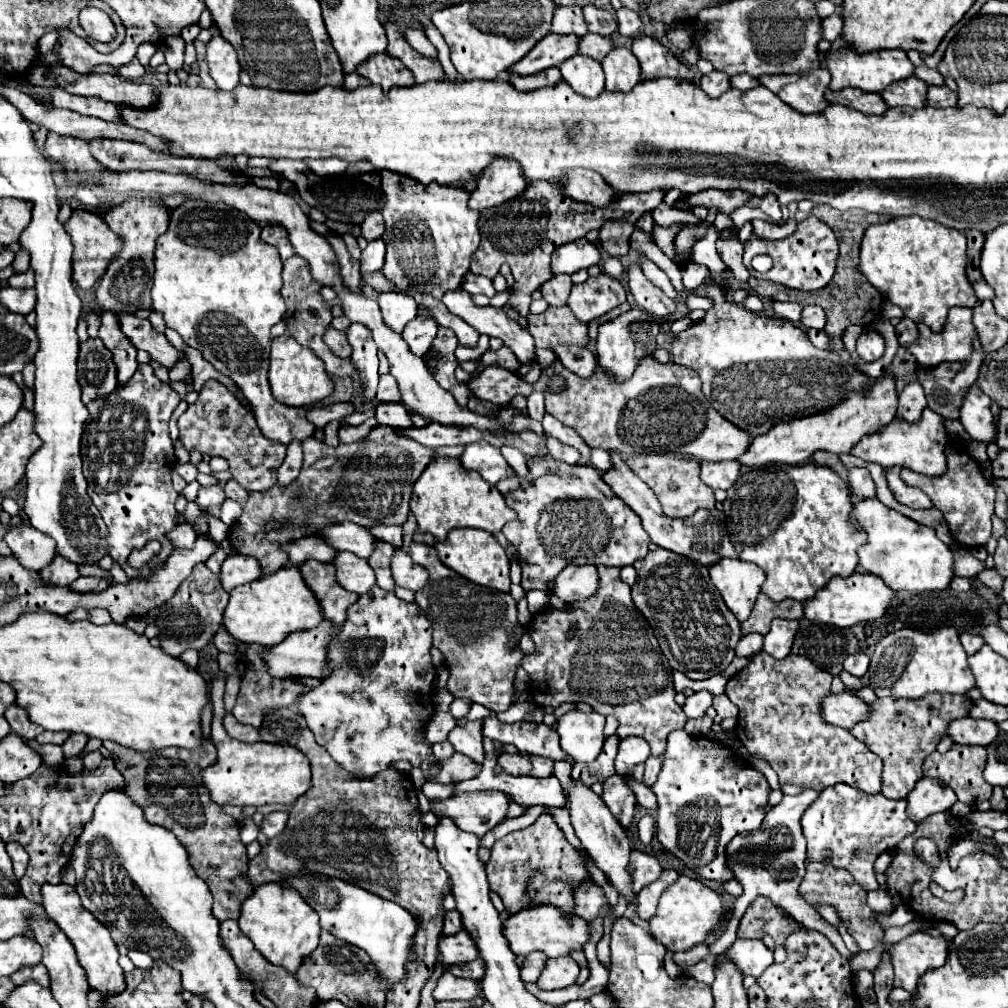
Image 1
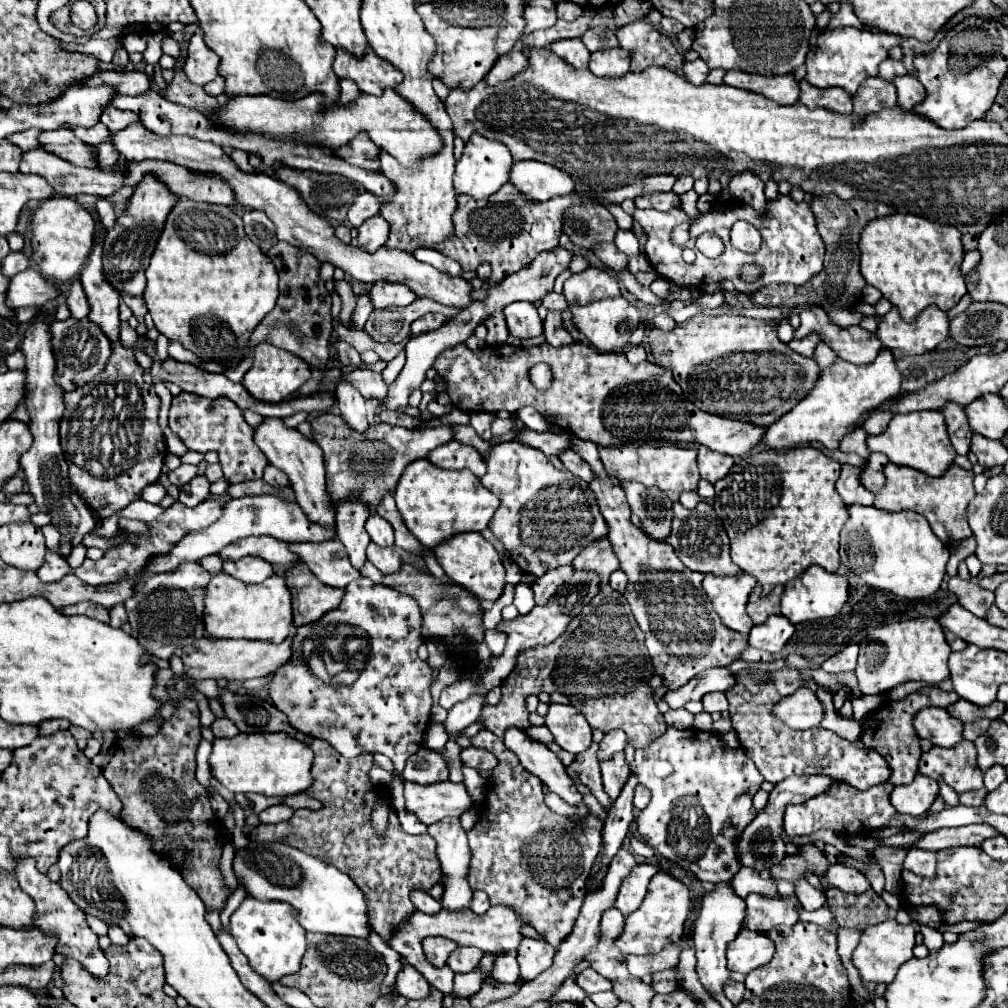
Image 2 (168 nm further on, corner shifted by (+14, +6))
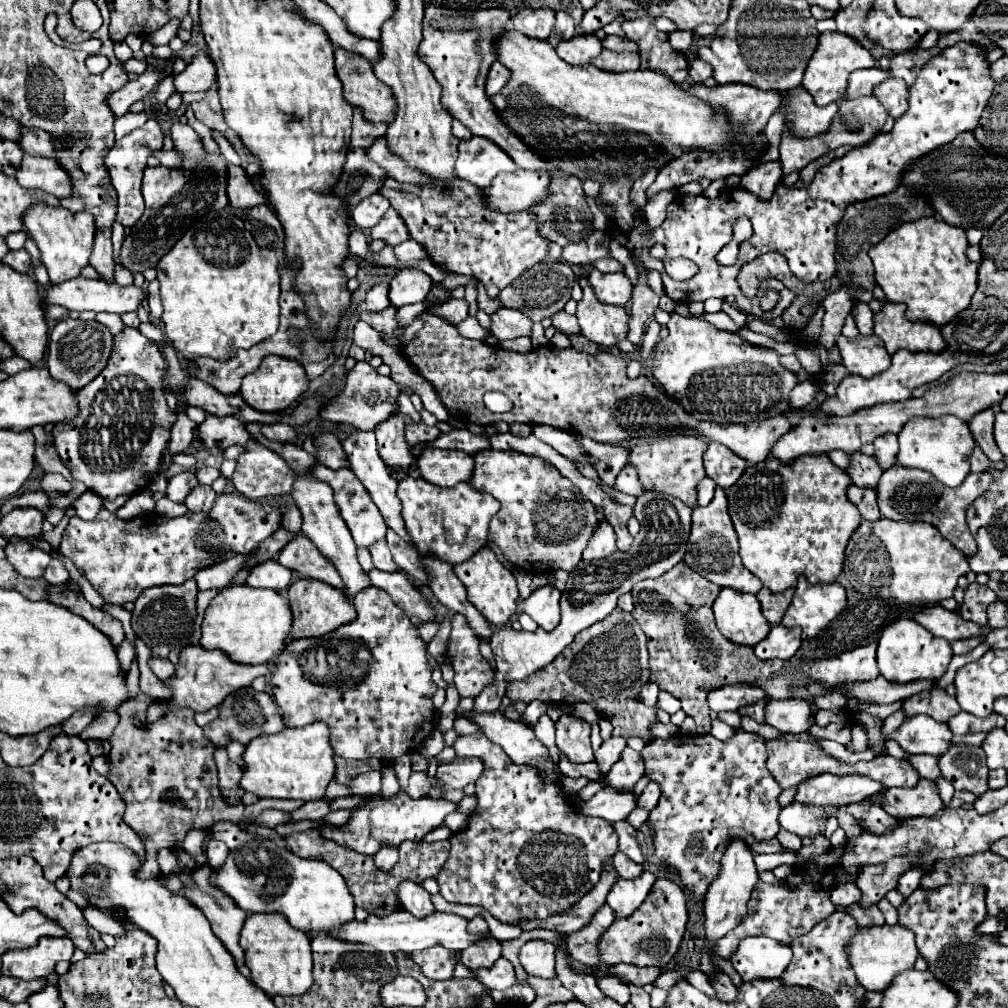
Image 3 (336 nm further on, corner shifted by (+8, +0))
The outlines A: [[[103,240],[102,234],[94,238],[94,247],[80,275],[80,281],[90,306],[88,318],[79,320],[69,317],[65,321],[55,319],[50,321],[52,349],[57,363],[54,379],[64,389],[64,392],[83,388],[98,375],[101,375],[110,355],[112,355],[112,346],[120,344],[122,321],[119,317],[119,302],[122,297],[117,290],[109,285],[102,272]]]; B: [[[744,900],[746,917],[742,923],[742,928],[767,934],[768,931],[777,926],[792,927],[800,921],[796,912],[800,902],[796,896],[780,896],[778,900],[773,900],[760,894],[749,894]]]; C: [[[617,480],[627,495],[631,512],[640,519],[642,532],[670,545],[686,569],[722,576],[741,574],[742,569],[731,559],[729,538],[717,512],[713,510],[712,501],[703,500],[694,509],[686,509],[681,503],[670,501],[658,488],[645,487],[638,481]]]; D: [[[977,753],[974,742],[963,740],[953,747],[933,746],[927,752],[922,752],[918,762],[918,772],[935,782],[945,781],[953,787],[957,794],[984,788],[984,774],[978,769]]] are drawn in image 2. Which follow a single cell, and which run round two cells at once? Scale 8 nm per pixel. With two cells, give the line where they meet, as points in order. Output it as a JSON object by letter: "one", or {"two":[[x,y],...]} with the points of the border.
{"A":{"two":[[87,318],[97,326],[112,345]]},"B":"one","C":{"two":[[673,502],[671,505],[672,518],[670,529],[664,539]]},"D":"one"}

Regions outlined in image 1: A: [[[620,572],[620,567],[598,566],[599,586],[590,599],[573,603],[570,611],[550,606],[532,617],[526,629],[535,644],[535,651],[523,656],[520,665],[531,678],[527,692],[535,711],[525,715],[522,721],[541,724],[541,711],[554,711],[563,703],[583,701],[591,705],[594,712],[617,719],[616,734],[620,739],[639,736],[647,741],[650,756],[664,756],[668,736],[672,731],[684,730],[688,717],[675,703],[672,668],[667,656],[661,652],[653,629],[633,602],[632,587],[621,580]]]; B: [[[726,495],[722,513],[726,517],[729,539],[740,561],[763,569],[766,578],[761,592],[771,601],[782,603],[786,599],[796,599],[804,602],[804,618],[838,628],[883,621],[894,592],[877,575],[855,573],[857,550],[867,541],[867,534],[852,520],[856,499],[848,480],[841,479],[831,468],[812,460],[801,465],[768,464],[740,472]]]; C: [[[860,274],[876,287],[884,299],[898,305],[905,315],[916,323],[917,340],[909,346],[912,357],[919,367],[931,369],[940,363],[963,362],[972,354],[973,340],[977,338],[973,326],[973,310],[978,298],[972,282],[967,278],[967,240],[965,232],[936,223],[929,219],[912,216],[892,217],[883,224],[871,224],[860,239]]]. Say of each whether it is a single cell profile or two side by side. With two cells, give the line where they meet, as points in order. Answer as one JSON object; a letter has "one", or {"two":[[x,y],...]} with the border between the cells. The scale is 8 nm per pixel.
{"A":"one","B":{"two":[[854,572],[847,576],[833,576],[810,599],[803,601]]},"C":{"two":[[971,308],[954,306],[947,313],[939,331],[931,330],[924,323],[916,323]]}}

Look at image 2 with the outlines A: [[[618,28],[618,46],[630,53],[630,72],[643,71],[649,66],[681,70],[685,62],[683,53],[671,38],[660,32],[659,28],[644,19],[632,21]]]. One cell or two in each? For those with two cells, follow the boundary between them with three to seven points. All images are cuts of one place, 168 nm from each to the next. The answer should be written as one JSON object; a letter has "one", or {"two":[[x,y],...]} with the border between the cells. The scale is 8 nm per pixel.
{"A":"one"}

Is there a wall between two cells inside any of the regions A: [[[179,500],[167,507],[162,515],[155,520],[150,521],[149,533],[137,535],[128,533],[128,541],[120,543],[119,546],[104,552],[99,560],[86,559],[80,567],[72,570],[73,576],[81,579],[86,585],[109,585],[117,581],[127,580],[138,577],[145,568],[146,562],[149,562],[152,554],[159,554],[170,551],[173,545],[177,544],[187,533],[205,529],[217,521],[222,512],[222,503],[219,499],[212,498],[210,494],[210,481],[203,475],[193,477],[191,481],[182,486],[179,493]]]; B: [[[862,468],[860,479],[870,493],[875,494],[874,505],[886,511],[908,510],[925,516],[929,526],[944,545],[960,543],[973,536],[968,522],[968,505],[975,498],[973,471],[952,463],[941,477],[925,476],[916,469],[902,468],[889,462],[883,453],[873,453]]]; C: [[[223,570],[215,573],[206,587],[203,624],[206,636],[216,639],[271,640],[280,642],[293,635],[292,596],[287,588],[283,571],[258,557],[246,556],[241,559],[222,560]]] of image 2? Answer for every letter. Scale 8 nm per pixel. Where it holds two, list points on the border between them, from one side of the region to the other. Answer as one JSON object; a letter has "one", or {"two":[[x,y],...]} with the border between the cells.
{"A":{"two":[[211,498],[202,500],[194,506],[187,506],[180,500],[177,500]]},"B":{"two":[[890,462],[883,468],[884,486],[875,494]]},"C":{"two":[[275,569],[260,582],[251,583],[243,582],[231,574],[222,571]]}}

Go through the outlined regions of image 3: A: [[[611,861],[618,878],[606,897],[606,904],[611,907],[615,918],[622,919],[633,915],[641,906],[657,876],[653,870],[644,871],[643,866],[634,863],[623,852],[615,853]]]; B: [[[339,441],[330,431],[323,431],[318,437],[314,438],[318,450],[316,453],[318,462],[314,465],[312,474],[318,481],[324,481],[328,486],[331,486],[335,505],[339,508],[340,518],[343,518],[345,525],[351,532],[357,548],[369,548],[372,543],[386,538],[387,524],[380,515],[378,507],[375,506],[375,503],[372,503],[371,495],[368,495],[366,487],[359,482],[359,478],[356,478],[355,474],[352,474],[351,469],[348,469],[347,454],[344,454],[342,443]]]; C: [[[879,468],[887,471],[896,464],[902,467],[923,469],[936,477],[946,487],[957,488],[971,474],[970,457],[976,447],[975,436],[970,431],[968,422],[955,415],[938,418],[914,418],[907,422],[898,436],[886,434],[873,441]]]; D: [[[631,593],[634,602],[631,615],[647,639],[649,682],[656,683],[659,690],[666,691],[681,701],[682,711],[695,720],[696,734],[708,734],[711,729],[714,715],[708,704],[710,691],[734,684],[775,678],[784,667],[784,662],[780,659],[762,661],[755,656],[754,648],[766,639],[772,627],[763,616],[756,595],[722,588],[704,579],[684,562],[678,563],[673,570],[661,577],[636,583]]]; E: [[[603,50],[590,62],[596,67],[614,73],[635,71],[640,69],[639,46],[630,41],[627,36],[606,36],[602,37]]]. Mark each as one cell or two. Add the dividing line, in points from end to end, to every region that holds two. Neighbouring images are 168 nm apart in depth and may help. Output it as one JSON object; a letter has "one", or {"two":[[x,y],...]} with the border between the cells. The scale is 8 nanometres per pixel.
{"A":{"two":[[643,871],[633,878],[618,877]]},"B":{"two":[[318,462],[334,468],[346,467]]},"C":{"two":[[898,436],[898,450],[896,454],[898,463]]},"D":{"two":[[722,588],[711,608],[716,627],[733,642],[753,648]]},"E":{"two":[[603,48],[615,51],[629,50],[637,53]]}}

